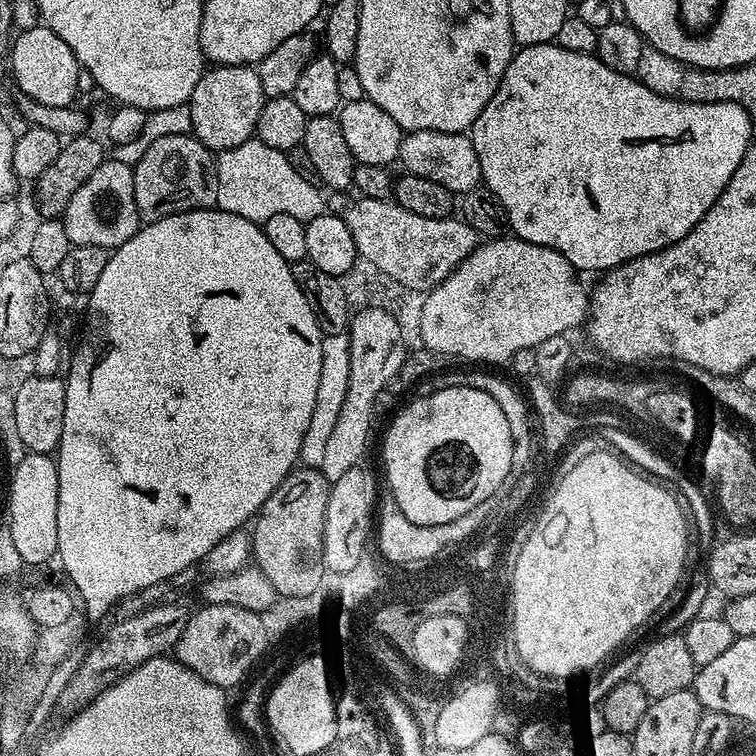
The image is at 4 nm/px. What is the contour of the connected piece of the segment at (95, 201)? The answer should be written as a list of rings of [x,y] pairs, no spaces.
[[[108,158],[82,182],[62,215],[66,234],[73,246],[102,246],[115,250],[142,226],[138,206],[134,202],[133,165]]]

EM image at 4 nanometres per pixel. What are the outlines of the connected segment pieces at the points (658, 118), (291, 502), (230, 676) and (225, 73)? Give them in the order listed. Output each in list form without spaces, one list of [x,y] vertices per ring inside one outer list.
[[[555,42],[529,44],[513,55],[510,66],[506,66],[502,82],[498,87],[491,89],[490,95],[485,99],[482,114],[478,114],[470,129],[474,154],[478,154],[483,187],[489,188],[494,198],[502,202],[502,210],[506,210],[508,228],[516,231],[513,232],[515,239],[558,250],[558,254],[562,254],[562,258],[574,265],[580,274],[603,274],[628,260],[657,252],[666,246],[674,246],[674,242],[686,238],[686,234],[690,234],[690,230],[698,226],[706,210],[710,210],[710,206],[718,202],[730,178],[734,178],[738,162],[742,162],[746,150],[754,143],[752,132],[754,125],[750,122],[746,110],[734,102],[690,102],[672,94],[655,92],[636,79],[635,75],[610,70],[610,66],[606,66],[595,54],[574,54],[574,50],[562,50],[562,46]]]
[[[297,467],[289,472],[286,479],[266,498],[260,511],[254,517],[250,528],[252,537],[252,555],[255,567],[270,580],[270,586],[276,585],[285,593],[307,593],[315,588],[320,578],[320,547],[324,545],[324,527],[326,526],[326,506],[330,481],[320,473],[319,468]]]
[[[204,604],[189,615],[188,624],[174,649],[175,659],[184,666],[200,668],[205,676],[212,676],[220,688],[232,690],[264,652],[266,624],[260,620],[263,620],[261,613],[242,610],[238,606]]]
[[[246,64],[209,67],[198,86],[194,86],[194,94],[187,102],[192,123],[191,135],[216,154],[240,146],[255,137],[258,114],[262,114],[265,99],[255,67]]]

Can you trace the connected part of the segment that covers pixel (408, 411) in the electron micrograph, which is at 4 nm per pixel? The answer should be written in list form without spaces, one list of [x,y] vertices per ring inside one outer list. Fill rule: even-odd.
[[[458,386],[440,388],[429,396],[412,400],[392,420],[384,436],[384,472],[388,475],[387,491],[398,502],[402,514],[410,522],[422,526],[445,524],[478,506],[483,500],[491,501],[492,495],[505,486],[512,469],[514,445],[510,422],[502,414],[502,406],[477,388]]]

